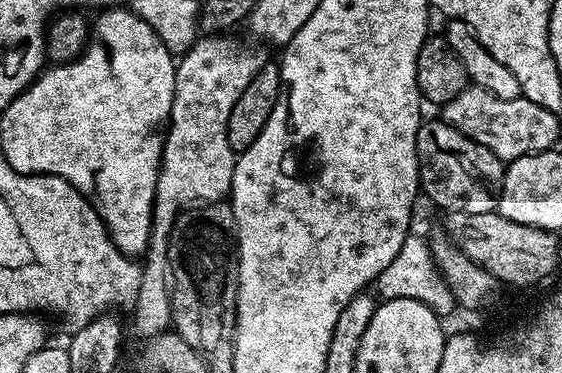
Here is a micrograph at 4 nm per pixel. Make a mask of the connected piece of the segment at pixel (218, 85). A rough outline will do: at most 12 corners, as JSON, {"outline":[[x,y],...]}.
{"outline":[[226,33],[176,63],[150,243],[132,304],[171,326],[170,234],[230,194],[228,117],[268,62]]}

